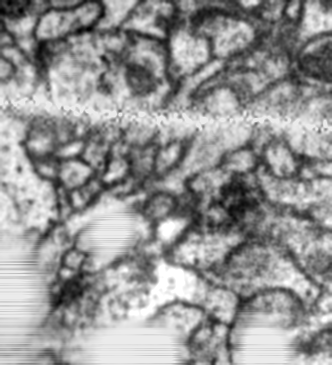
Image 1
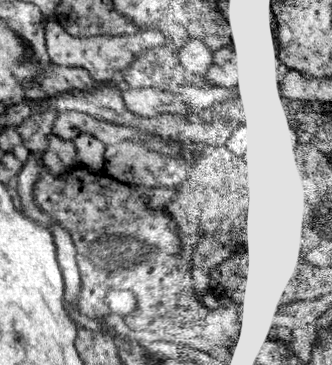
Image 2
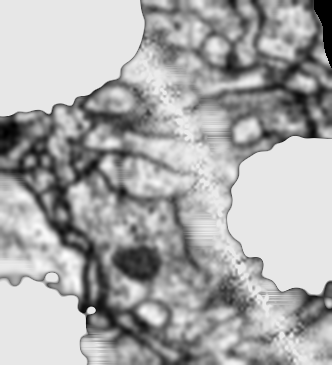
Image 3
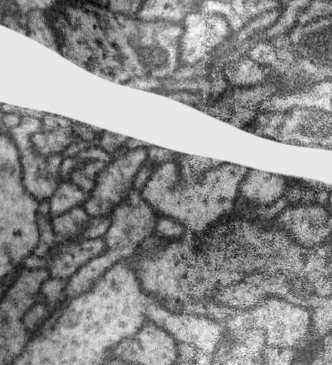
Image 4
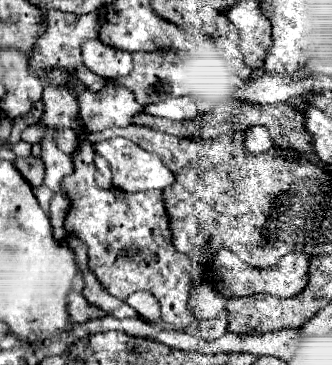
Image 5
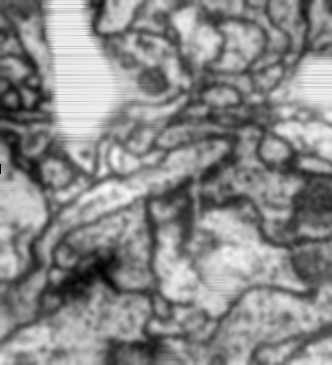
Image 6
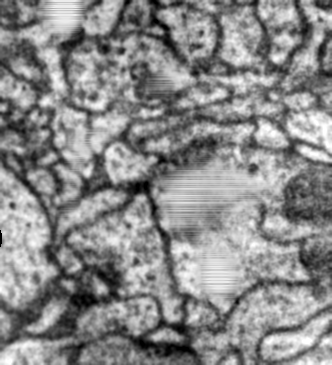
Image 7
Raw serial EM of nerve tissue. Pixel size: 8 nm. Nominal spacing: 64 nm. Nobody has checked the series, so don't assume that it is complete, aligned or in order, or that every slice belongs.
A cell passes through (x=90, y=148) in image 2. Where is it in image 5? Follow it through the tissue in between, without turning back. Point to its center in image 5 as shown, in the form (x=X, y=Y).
(x=104, y=177)

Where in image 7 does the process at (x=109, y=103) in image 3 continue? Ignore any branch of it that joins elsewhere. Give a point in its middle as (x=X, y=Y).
(x=105, y=127)

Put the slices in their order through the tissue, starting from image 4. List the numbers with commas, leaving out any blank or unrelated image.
4, 1, 6, 7, 5, 3, 2

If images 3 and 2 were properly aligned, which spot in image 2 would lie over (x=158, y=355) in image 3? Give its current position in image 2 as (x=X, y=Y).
(x=114, y=344)

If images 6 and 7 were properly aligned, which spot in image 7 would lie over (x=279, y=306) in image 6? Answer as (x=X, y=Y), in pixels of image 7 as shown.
(x=286, y=299)

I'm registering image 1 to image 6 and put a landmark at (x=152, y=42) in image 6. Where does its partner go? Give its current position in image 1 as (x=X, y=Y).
(x=143, y=42)

